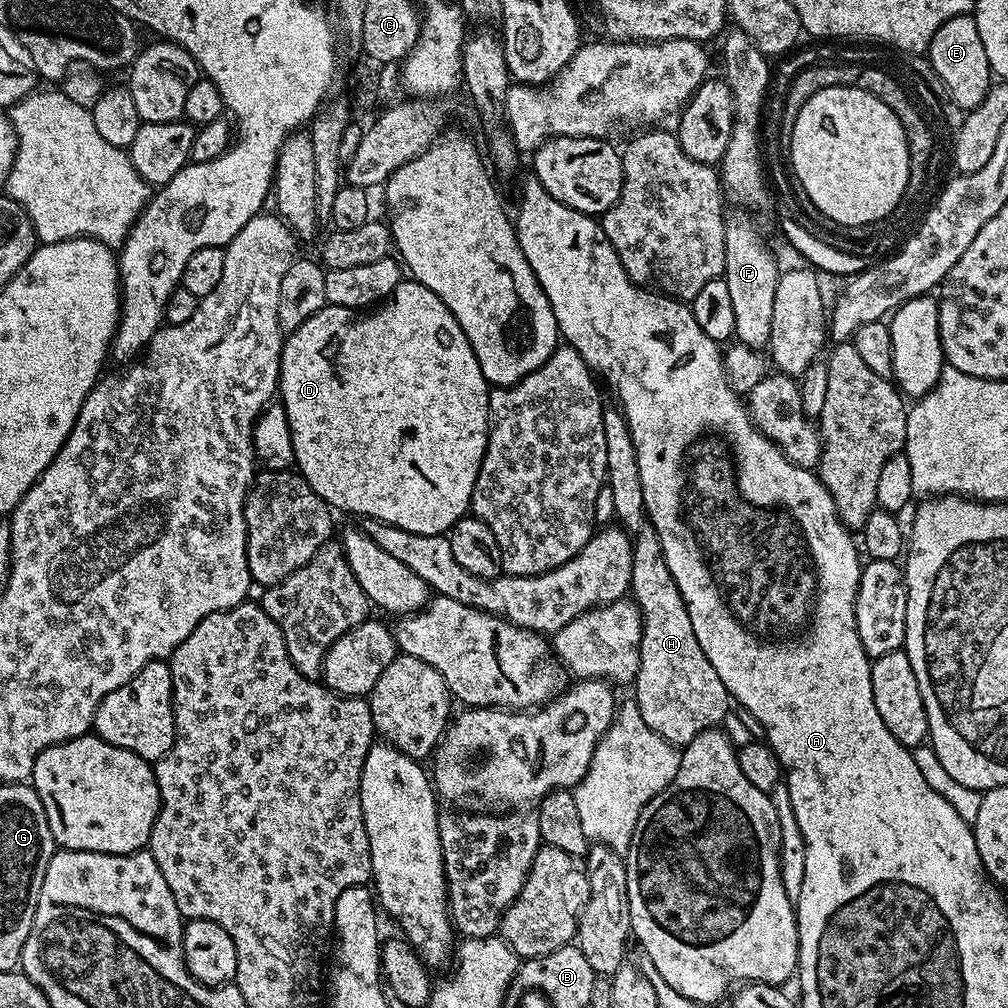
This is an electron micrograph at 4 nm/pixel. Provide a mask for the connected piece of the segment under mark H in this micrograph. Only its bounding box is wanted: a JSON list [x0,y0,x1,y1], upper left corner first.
[631,523,730,746]

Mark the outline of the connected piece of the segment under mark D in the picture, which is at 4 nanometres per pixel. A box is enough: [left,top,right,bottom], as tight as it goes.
[278,278,490,536]

